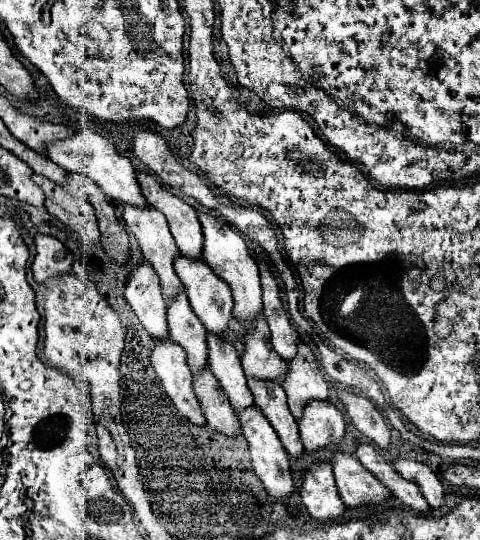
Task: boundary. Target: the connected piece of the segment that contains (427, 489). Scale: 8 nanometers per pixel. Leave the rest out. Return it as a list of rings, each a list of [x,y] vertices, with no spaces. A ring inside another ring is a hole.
[[[395,458],[393,460],[393,468],[409,482],[415,482],[421,492],[423,498],[427,500],[429,506],[439,508],[443,504],[443,486],[439,482],[439,478],[431,472],[429,466],[415,462],[415,460],[407,460],[407,458]]]

